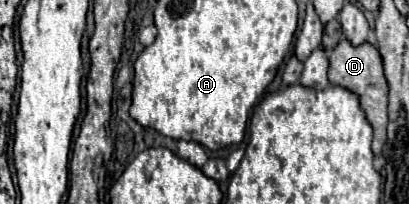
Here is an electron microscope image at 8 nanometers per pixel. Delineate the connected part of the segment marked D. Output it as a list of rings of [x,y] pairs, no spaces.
[[[342,38],[332,50],[330,50],[330,70],[328,80],[332,84],[344,86],[360,96],[360,106],[366,112],[368,122],[374,128],[374,142],[372,150],[374,154],[380,154],[384,142],[386,142],[386,124],[388,124],[388,82],[384,78],[382,70],[382,56],[378,54],[378,48],[364,42],[360,46],[354,46],[348,38]]]

